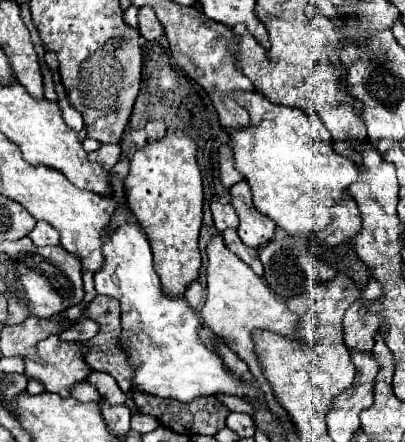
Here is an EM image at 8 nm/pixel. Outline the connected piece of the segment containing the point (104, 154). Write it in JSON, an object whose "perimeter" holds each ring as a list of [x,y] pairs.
{"perimeter":[[[101,145],[93,155],[89,155],[89,159],[99,161],[105,169],[111,169],[117,163],[119,153],[121,153],[119,145]]]}

